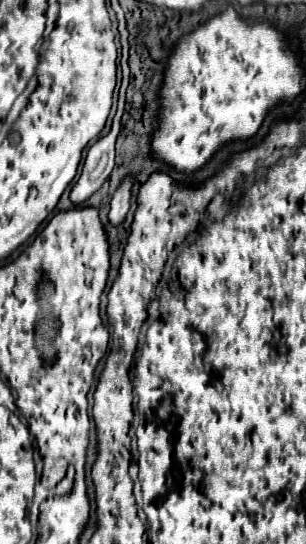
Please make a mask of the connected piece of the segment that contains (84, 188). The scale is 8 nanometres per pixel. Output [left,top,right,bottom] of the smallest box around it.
[70,137,116,203]

